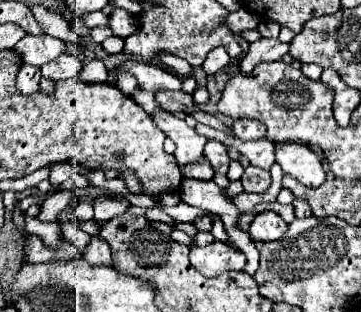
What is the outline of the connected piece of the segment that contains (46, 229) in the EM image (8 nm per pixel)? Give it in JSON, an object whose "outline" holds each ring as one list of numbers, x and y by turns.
{"outline":[[27,217,27,233,31,235,37,235,39,239,43,239,43,243,51,249,57,249,59,243,61,243,61,237,63,237,63,229,57,221,51,221,51,223,45,223,45,221,39,221,39,219,31,219]]}

